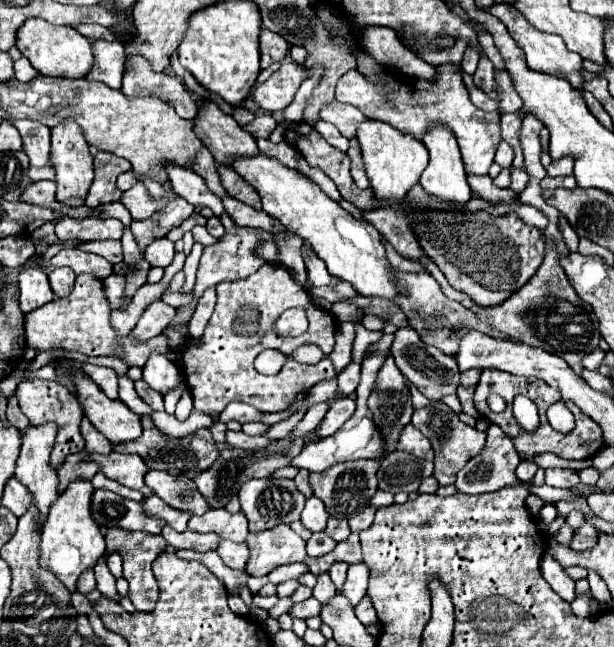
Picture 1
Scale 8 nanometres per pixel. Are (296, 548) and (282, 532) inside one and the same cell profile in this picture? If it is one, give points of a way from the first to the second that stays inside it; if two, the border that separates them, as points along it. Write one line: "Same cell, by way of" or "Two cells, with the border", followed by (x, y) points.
Same cell, by way of (291, 540)

